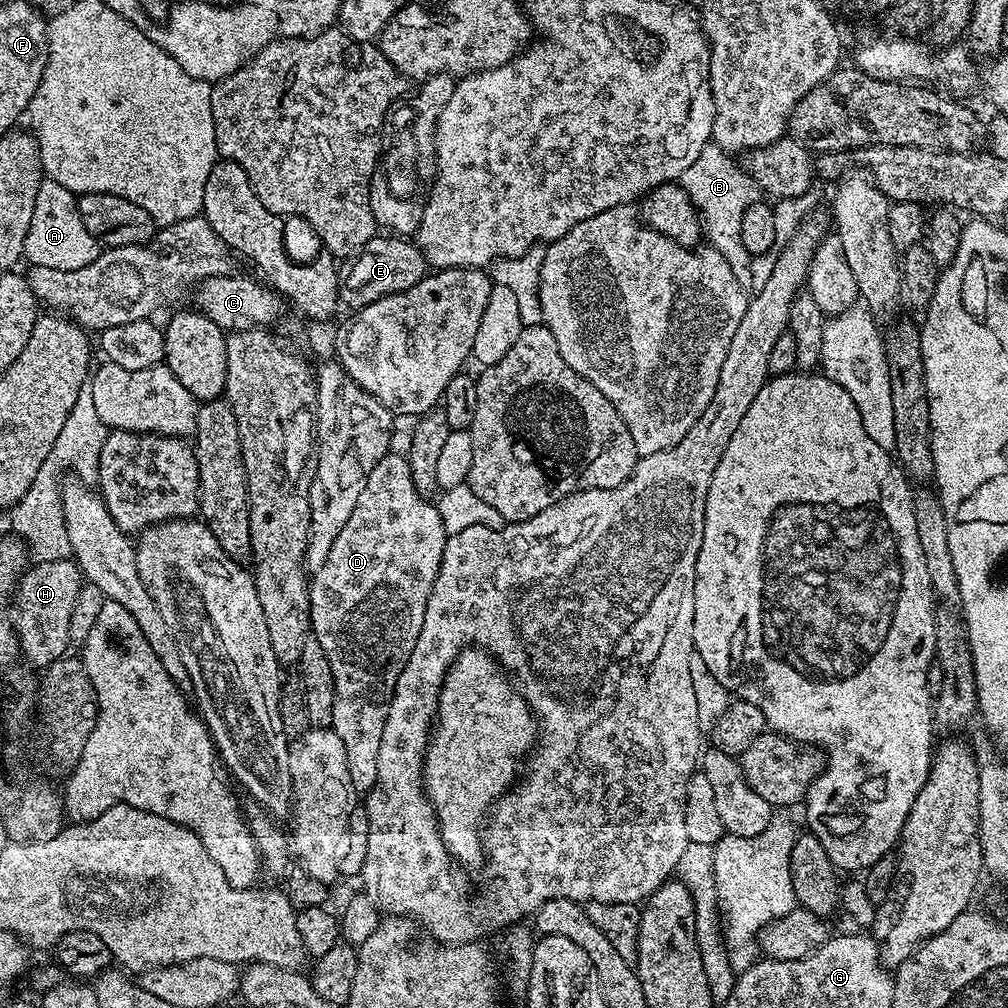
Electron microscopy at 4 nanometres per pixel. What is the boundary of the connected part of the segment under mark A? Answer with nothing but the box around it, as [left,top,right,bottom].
[23,179,101,270]

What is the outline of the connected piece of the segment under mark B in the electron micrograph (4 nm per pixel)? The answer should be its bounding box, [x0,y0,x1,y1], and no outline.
[678,142,760,290]

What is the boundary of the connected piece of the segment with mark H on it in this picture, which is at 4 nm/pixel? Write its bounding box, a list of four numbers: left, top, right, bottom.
[14,558,82,670]

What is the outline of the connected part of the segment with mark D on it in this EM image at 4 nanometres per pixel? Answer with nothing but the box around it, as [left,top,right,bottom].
[308,451,448,794]

